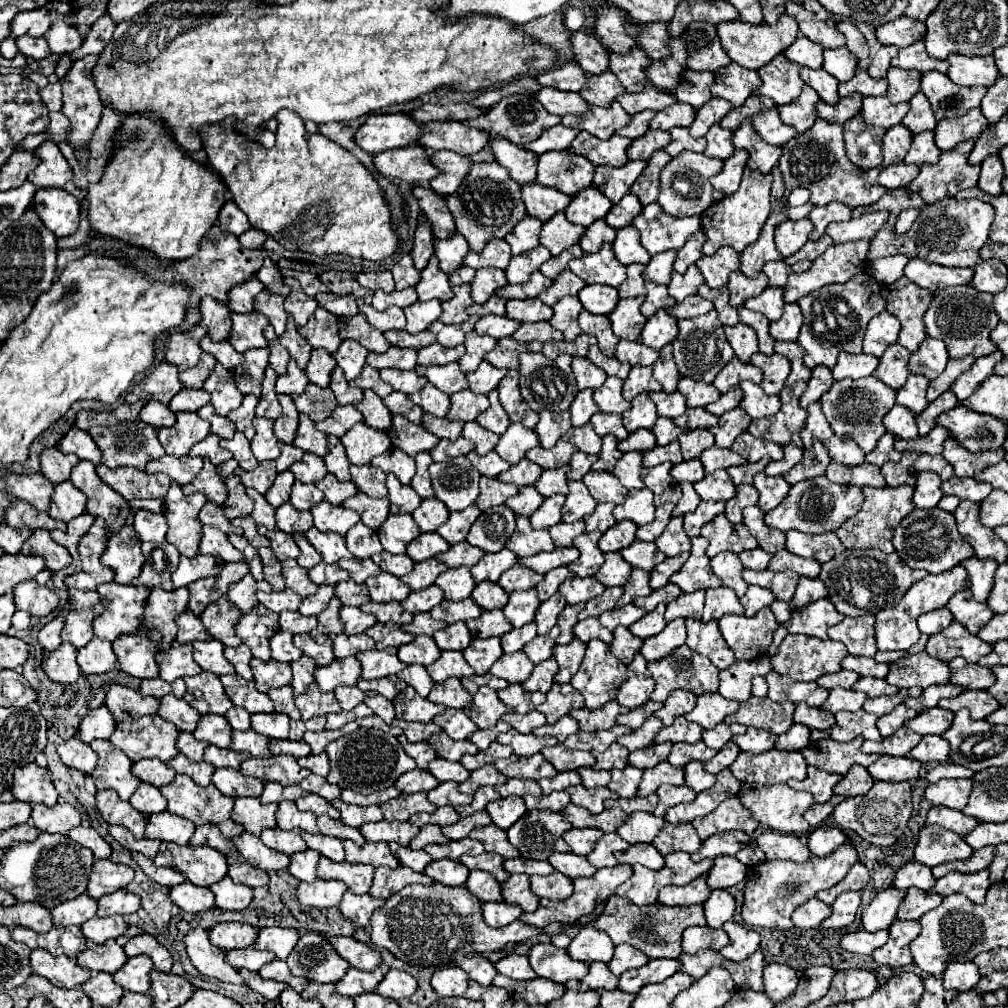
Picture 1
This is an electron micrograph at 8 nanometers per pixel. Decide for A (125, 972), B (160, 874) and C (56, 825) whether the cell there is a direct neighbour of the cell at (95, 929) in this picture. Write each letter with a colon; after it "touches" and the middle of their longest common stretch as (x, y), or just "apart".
A: apart
B: apart
C: apart

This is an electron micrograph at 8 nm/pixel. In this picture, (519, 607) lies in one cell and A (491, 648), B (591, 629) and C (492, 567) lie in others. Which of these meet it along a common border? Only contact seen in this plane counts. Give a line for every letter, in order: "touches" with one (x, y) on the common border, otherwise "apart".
A: apart
B: apart
C: apart

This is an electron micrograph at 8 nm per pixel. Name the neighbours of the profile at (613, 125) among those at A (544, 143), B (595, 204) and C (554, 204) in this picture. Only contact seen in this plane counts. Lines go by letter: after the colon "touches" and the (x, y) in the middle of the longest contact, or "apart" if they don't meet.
A: touches (570, 126)
B: apart
C: apart

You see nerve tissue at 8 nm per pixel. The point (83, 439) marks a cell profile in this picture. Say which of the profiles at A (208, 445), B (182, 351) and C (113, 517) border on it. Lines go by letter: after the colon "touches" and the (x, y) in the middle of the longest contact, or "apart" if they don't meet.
A: apart
B: apart
C: touches (87, 459)

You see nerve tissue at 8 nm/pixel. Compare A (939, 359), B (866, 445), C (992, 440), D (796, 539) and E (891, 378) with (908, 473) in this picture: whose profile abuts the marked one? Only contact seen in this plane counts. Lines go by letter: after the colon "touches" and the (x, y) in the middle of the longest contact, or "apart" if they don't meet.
A: apart
B: apart
C: apart
D: apart
E: apart

